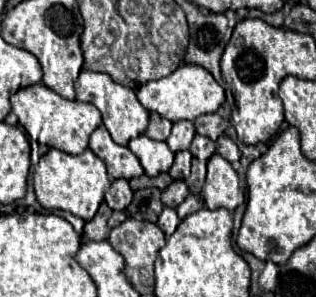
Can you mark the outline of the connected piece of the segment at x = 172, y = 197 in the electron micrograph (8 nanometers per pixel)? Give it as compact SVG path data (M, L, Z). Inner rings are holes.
M175 180L171 186L167 186L163 192L161 192L161 202L169 208L177 208L185 198L189 196L189 190L187 190L187 184L183 180Z

